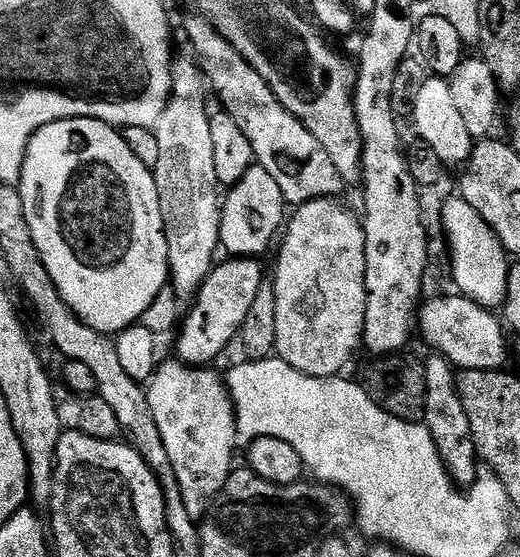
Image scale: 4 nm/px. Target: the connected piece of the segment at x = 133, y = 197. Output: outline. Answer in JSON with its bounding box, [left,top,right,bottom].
[20,117,170,335]

